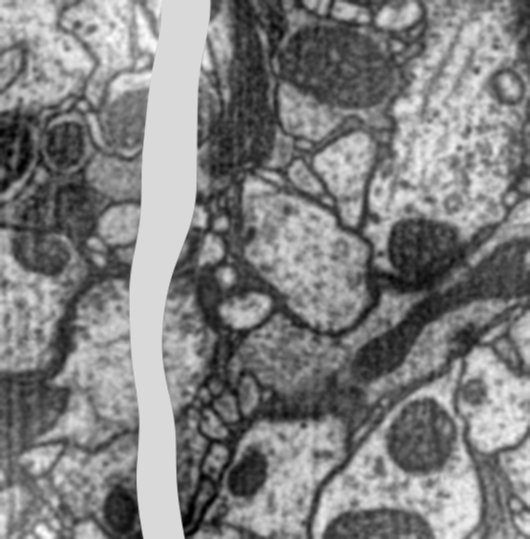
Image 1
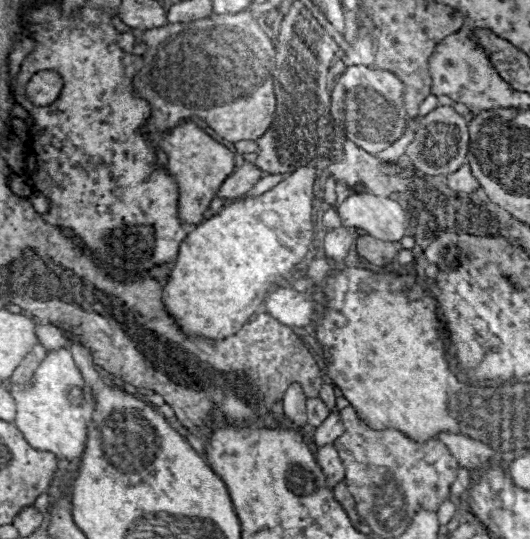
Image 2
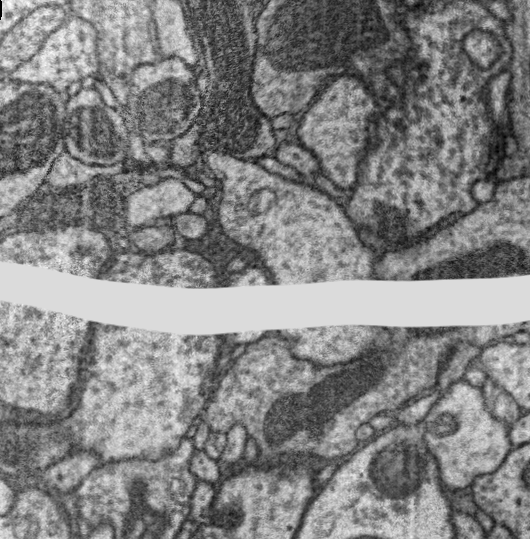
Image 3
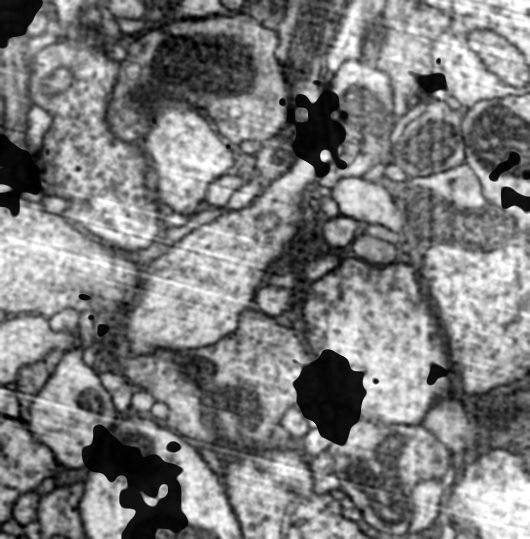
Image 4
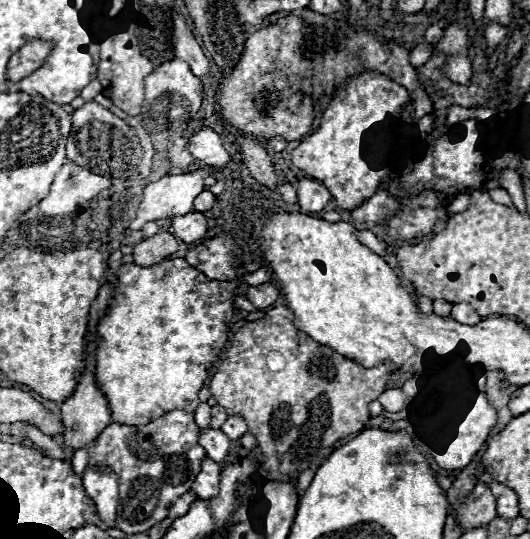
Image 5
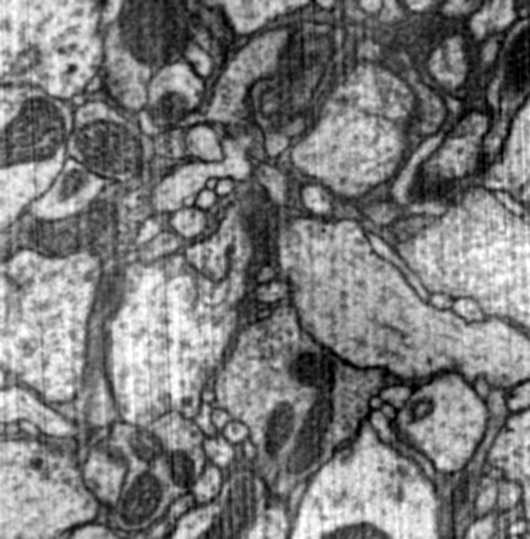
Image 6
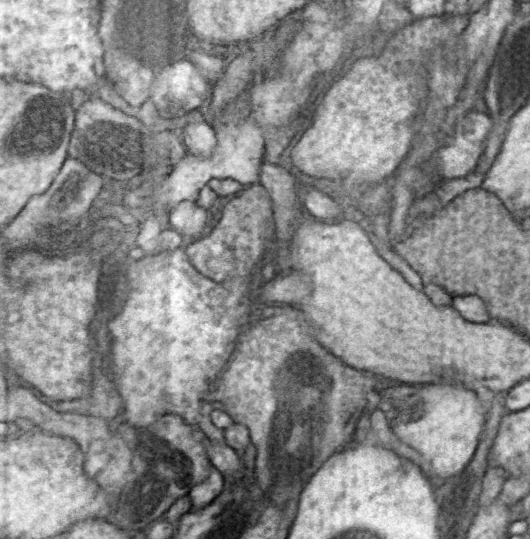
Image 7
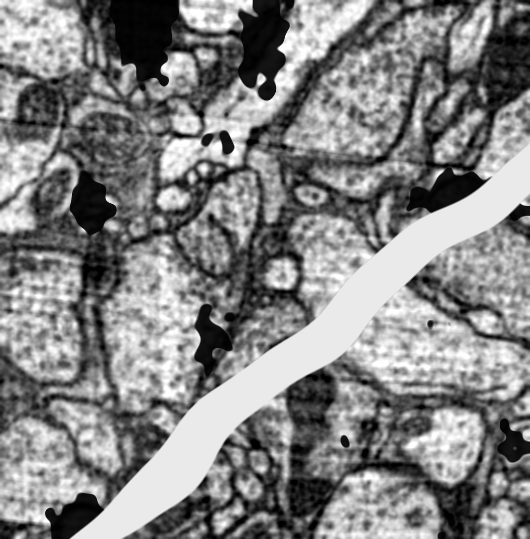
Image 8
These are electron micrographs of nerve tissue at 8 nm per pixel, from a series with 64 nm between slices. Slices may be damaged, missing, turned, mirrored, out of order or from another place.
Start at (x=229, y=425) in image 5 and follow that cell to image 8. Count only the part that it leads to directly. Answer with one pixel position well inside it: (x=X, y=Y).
(x=259, y=462)

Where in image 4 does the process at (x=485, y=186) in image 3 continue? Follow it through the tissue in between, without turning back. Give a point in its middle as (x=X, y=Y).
(x=54, y=205)

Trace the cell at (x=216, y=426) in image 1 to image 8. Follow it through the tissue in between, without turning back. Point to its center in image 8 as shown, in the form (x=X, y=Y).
(x=252, y=488)

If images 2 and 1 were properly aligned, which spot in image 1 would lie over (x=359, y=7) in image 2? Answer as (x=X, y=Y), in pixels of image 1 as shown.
(x=150, y=8)

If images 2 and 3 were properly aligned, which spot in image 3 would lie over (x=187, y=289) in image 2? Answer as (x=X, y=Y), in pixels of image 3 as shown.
(x=342, y=267)

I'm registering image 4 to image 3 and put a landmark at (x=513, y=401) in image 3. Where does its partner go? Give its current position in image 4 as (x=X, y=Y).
(x=16, y=374)

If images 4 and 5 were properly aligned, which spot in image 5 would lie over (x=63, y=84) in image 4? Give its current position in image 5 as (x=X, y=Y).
(x=466, y=84)

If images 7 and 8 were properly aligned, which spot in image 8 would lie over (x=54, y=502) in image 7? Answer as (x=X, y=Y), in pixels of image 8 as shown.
(x=49, y=497)

